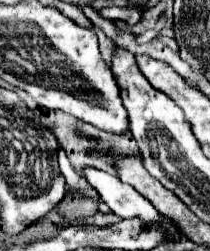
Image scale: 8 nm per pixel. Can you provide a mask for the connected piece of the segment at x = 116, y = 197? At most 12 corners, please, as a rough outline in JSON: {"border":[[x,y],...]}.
{"border":[[86,169],[88,183],[120,217],[164,227],[162,215],[116,175]]}

